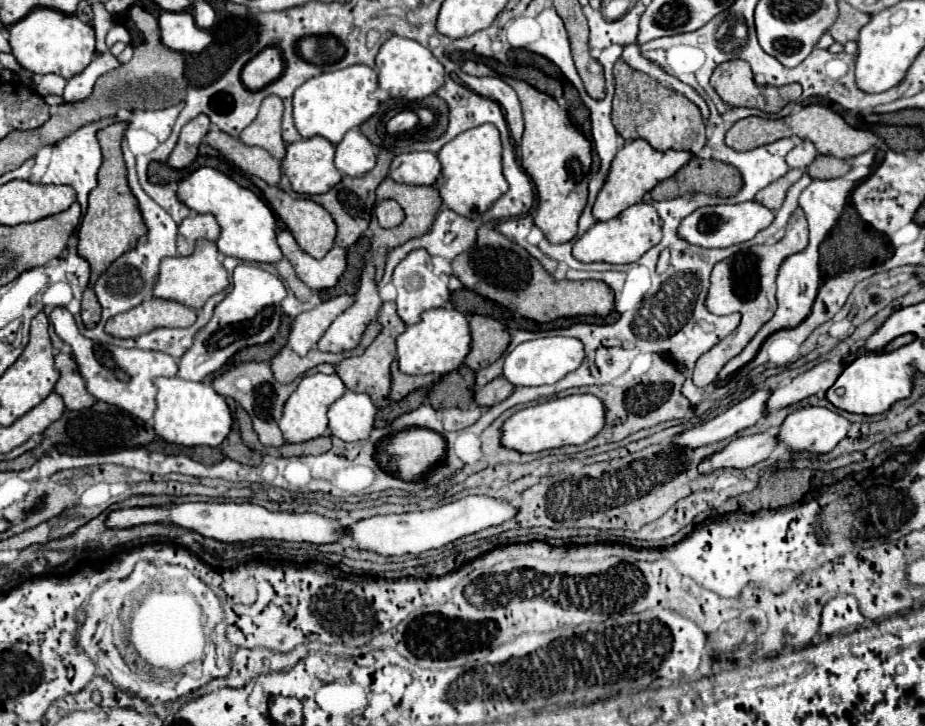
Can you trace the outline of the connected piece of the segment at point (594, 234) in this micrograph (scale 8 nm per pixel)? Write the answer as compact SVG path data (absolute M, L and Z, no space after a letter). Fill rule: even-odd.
M636 203L622 211L618 217L610 221L594 223L576 243L572 255L578 261L592 263L592 261L606 261L606 263L634 263L638 261L648 249L652 249L662 239L660 217L654 205L650 203Z

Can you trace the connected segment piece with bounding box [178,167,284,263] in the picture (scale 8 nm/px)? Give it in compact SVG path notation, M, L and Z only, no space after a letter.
M212 167L196 169L184 181L180 181L178 199L192 211L210 211L218 219L218 225L222 227L222 233L216 241L220 253L254 263L278 263L284 257L280 255L280 247L276 243L278 225L270 207L258 195L240 187L224 173Z

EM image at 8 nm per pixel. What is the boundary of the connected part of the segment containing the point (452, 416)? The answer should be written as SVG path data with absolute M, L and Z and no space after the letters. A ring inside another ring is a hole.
M472 405L470 409L442 409L442 423L444 423L444 429L446 431L460 431L460 429L466 429L470 425L474 425L480 415L486 411L488 407L480 407L480 405Z

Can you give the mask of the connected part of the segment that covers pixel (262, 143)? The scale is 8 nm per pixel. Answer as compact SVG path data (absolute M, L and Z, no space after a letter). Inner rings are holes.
M268 95L258 111L258 117L242 131L240 141L246 145L256 145L266 149L268 153L272 153L272 157L276 157L282 163L282 159L286 157L286 149L288 145L282 137L282 129L280 129L280 121L284 116L284 101L278 95Z

